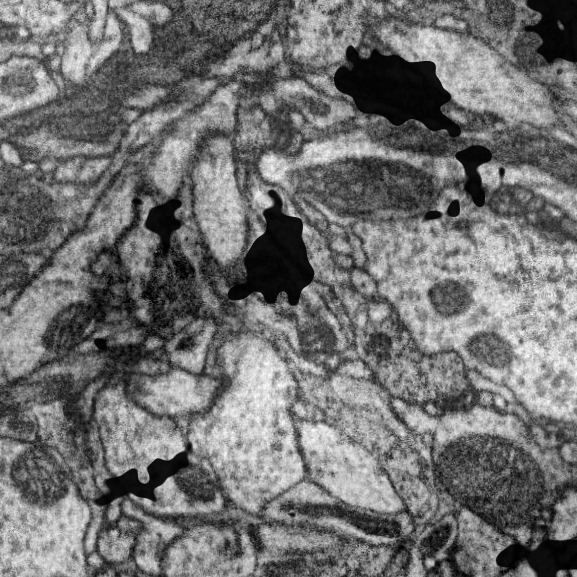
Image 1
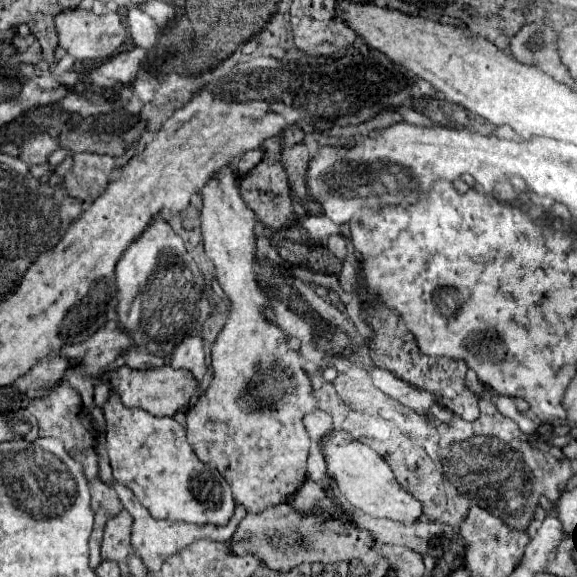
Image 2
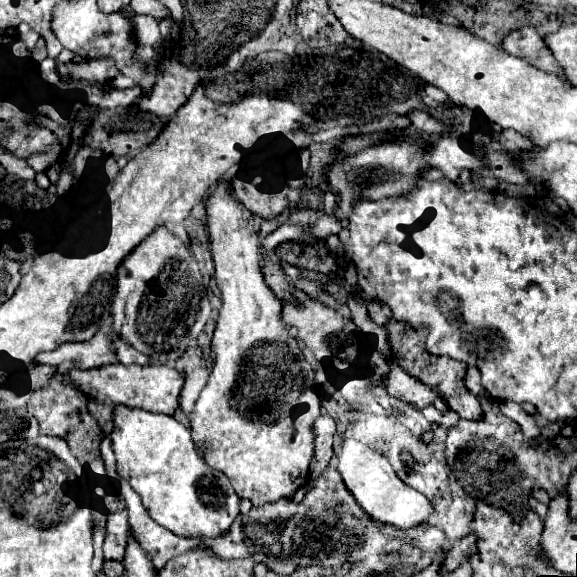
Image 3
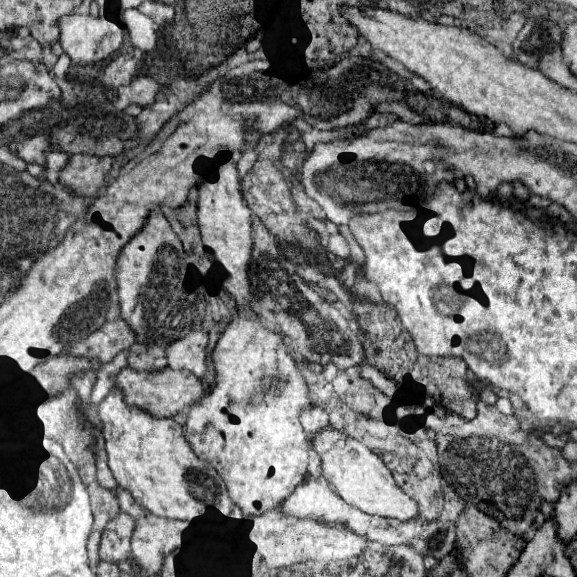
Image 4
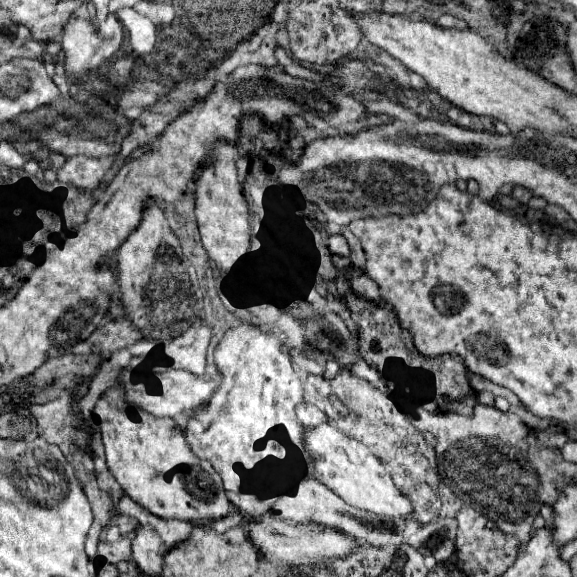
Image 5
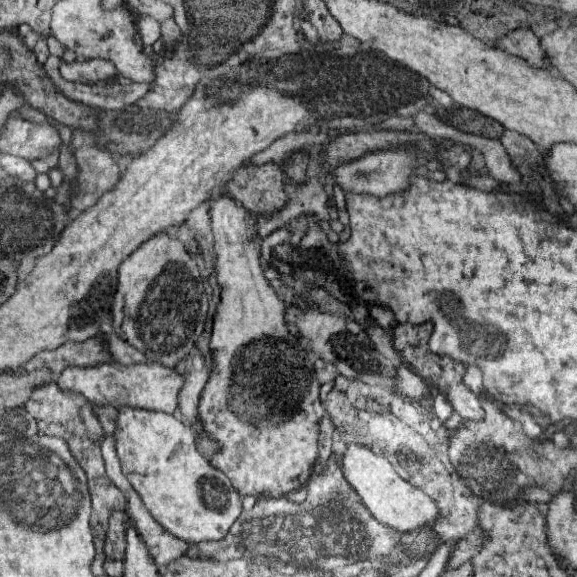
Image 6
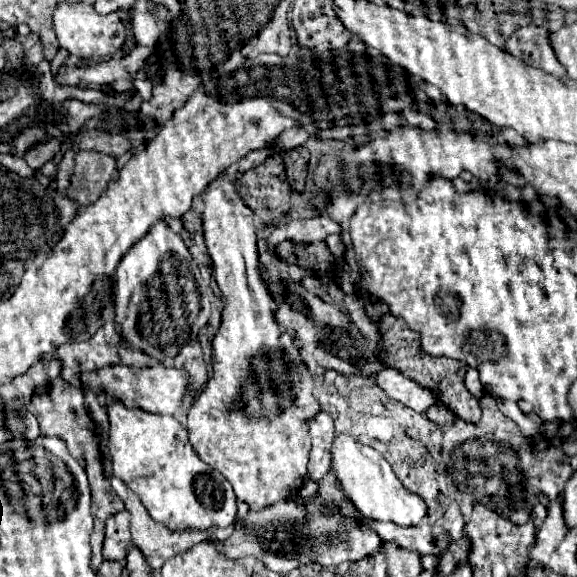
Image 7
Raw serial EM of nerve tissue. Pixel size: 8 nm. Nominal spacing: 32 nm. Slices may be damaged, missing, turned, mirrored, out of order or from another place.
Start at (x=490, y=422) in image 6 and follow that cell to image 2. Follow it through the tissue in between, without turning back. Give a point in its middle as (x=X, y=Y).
(x=490, y=461)

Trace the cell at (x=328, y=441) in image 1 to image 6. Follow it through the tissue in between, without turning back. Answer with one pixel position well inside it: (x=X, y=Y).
(x=390, y=500)

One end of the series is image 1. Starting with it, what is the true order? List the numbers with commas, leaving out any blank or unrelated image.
1, 5, 4, 2, 7, 3, 6

